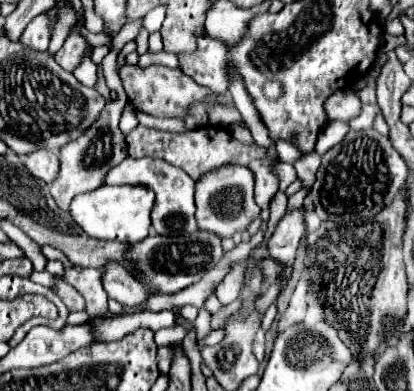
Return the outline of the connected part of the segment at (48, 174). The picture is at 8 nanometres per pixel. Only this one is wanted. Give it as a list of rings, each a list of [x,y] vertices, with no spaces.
[[[40,148],[36,152],[26,154],[26,168],[40,180],[52,182],[56,178],[56,168],[60,166],[56,152],[50,152],[48,148]]]

